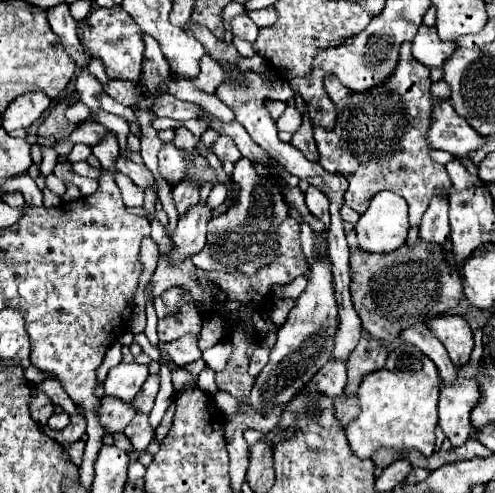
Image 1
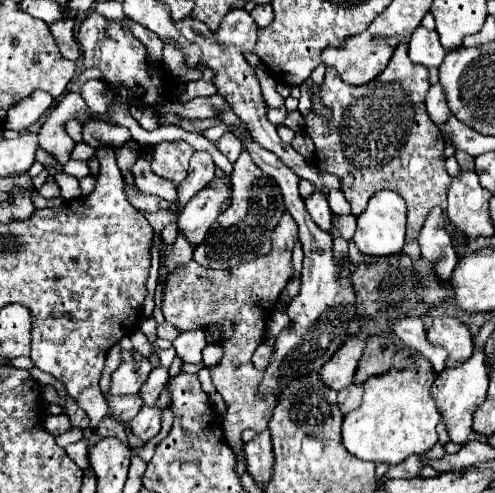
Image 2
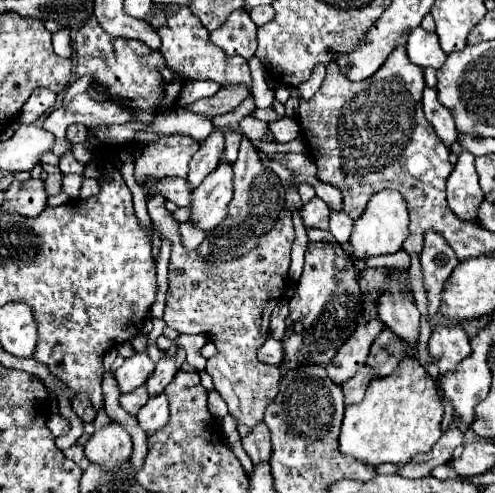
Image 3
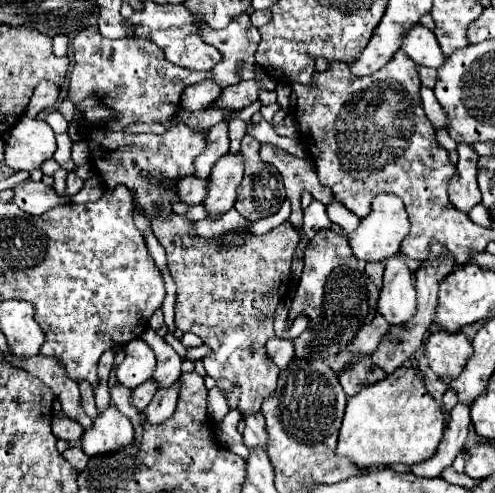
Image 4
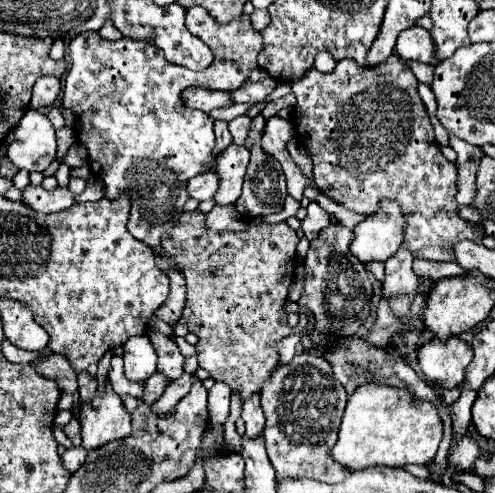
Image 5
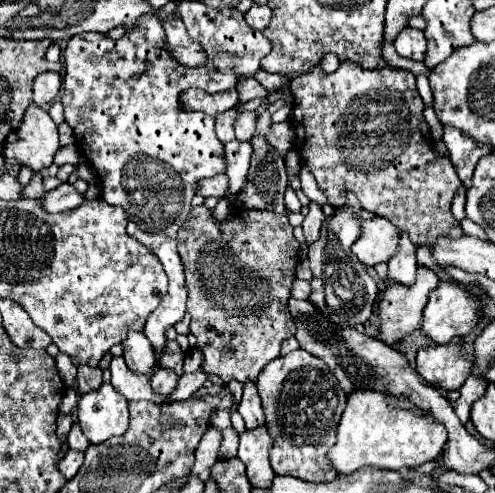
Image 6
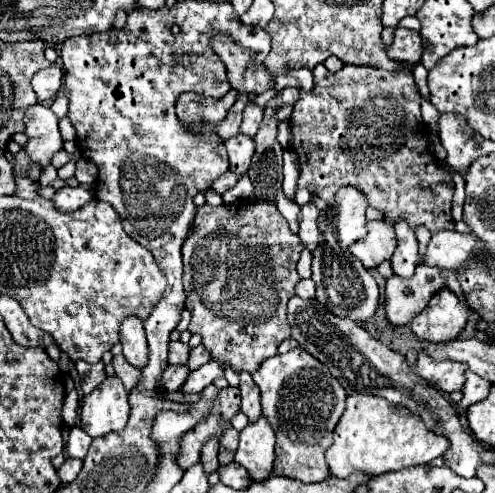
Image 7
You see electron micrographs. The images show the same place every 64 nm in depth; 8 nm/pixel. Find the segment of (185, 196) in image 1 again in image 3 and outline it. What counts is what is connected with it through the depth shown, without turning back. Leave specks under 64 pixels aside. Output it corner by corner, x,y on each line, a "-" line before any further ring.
212,132
190,160
188,184
192,184
192,190
198,188
200,182
218,168
218,158
222,152
224,152
224,134

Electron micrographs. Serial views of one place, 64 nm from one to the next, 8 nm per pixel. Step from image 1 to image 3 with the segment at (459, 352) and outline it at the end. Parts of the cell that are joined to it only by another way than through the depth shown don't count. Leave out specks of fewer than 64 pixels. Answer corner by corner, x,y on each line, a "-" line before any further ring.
460,324
436,326
428,340
430,356
436,358
436,368
440,374
454,370
472,352
470,340

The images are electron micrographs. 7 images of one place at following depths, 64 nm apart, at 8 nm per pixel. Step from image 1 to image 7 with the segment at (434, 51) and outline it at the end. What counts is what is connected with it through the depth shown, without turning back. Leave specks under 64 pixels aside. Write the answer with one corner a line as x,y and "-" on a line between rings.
396,28
394,30
394,44
386,50
392,60
418,64
422,56
422,36
416,30

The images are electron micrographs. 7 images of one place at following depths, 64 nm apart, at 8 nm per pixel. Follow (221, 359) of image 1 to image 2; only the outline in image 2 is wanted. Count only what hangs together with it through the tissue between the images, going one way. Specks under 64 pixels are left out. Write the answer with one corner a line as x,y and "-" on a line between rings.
212,344
212,346
206,346
202,354
204,354
204,366
206,368
214,368
214,366
220,364
224,348
222,348
222,344

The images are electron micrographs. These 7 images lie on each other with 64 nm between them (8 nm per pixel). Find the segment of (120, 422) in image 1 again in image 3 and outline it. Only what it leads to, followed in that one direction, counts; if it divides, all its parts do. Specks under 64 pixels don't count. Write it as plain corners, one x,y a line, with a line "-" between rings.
140,386
140,388
136,388
134,392
122,394
122,396
120,396
120,406
122,406
128,414
136,416
136,414
138,414
138,410
146,404
146,400
148,400
146,388
144,388
144,386

